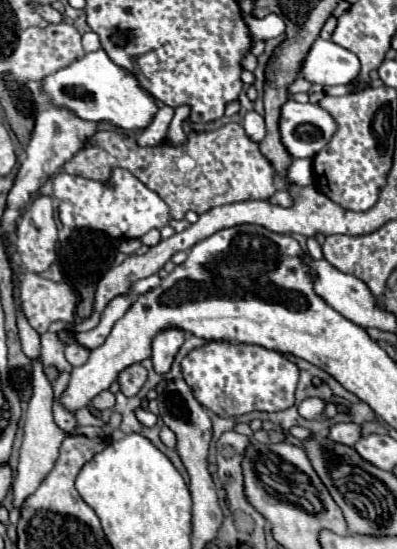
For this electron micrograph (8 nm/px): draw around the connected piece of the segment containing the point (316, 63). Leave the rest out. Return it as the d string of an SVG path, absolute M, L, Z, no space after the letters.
M317 39L303 59L303 79L319 85L347 85L359 75L359 59L333 41Z

